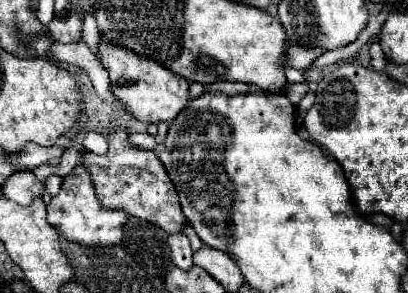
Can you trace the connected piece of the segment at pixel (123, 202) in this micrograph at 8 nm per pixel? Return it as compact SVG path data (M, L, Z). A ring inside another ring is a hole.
M116 129L112 137L108 137L110 151L108 155L94 155L86 153L84 167L90 171L98 199L108 209L120 209L128 215L134 215L138 219L144 219L148 223L158 225L166 233L174 235L184 229L188 219L184 217L178 201L178 193L166 175L166 169L162 167L158 155L154 151L134 149L126 143L128 133L124 129Z

